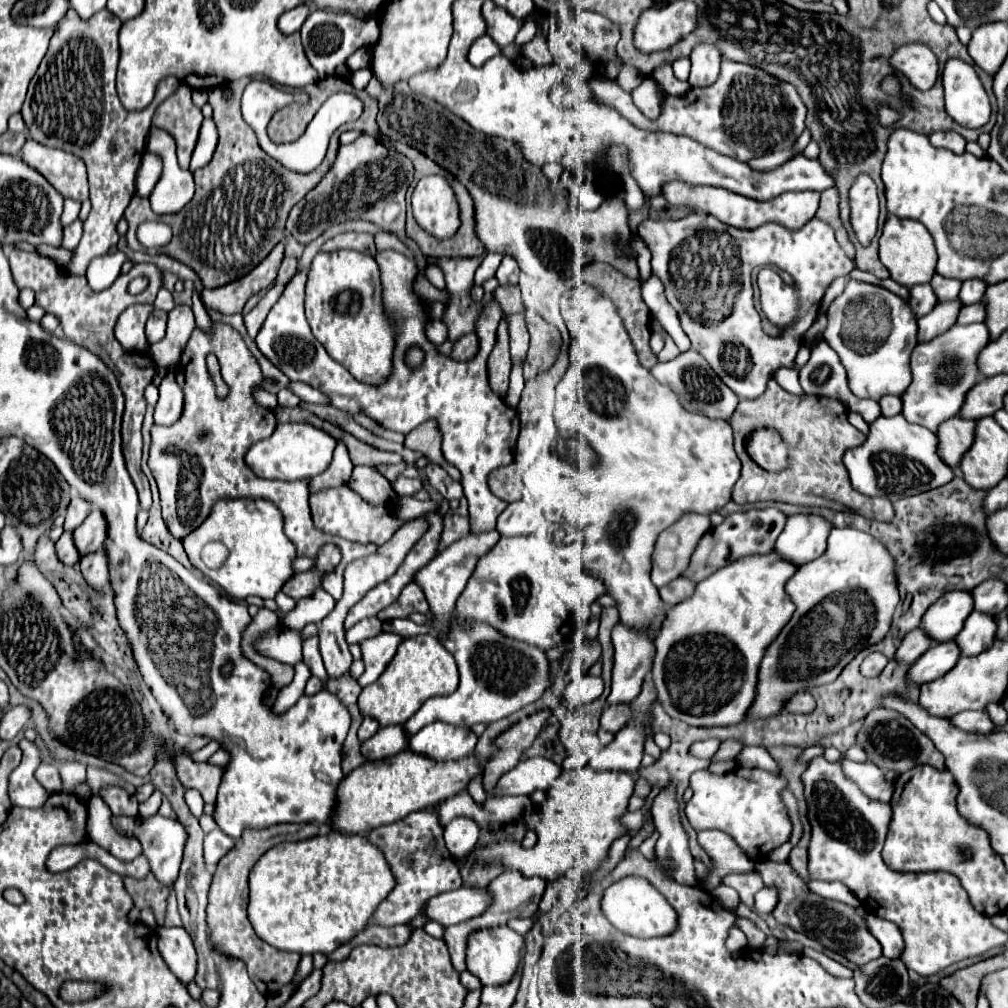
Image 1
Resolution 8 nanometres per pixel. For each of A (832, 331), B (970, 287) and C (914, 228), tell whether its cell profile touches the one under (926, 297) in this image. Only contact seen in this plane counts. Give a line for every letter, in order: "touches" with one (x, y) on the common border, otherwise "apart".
A: touches (911, 309)
B: apart
C: touches (918, 284)

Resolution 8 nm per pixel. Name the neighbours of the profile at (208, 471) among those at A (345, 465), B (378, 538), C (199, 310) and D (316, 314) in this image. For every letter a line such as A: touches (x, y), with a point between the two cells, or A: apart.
A: touches (308, 487)
B: touches (332, 534)
C: touches (204, 331)
D: apart

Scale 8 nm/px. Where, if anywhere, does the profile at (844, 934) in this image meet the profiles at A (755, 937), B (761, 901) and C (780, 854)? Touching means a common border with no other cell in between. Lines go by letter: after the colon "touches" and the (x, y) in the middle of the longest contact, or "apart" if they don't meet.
A: apart
B: touches (776, 896)
C: touches (774, 861)

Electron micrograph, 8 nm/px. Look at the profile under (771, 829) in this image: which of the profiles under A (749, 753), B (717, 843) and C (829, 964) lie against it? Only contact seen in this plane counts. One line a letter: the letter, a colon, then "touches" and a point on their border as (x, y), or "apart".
A: touches (758, 768)
B: touches (731, 838)
C: apart

